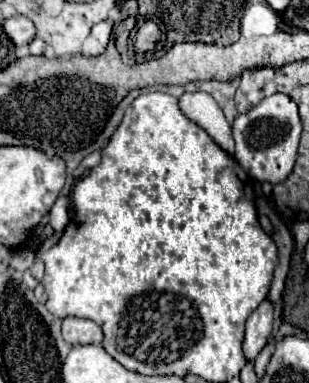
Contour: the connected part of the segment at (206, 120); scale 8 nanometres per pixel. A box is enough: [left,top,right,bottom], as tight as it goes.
[180,92,234,154]

